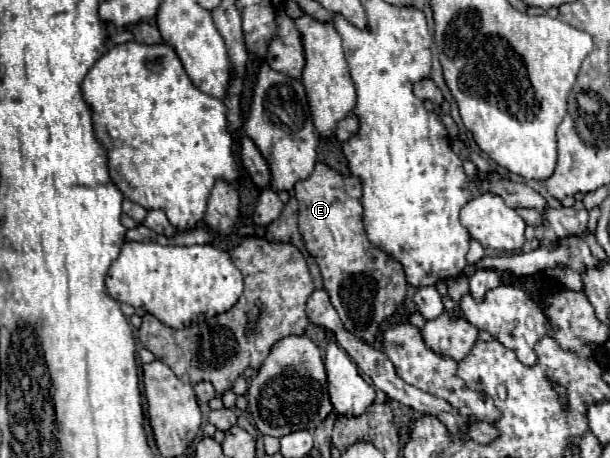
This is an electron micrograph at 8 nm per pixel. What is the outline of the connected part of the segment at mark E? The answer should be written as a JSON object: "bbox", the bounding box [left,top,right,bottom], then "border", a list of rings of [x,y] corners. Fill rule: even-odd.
{"bbox":[294,162,406,346],"border":[[[318,162],[310,178],[294,186],[300,204],[300,234],[306,250],[318,262],[324,278],[324,288],[330,294],[332,306],[340,314],[344,326],[360,340],[378,346],[380,324],[392,316],[396,306],[406,296],[406,274],[400,262],[396,262],[384,250],[372,246],[362,226],[362,184],[354,176],[344,176],[332,170],[328,164]]]}

